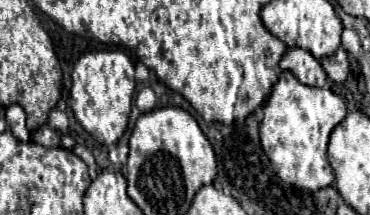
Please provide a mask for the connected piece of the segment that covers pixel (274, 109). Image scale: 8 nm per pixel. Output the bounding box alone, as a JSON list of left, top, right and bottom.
[260,71,346,191]

